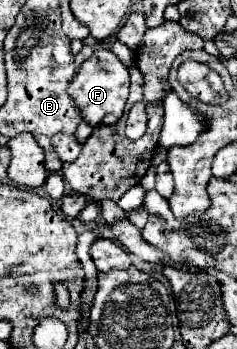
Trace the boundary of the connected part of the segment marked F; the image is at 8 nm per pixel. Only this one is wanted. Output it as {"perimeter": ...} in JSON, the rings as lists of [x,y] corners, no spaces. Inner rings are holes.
{"perimeter":[[[96,49],[96,53],[76,69],[68,87],[68,95],[80,109],[82,119],[90,127],[98,127],[98,125],[112,125],[122,117],[128,99],[128,89],[130,89],[128,69],[118,61],[118,57],[112,51]]]}

